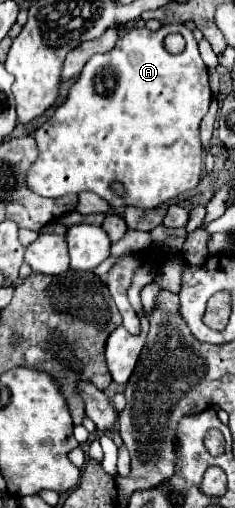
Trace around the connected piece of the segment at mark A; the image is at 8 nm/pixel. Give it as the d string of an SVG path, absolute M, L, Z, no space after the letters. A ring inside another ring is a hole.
M181 23L163 25L159 31L133 29L125 33L111 53L93 55L83 67L79 79L69 89L67 101L57 107L55 115L35 131L39 157L29 167L25 183L41 197L63 197L67 193L91 191L105 199L113 209L127 205L151 209L163 203L175 201L183 193L197 187L201 177L201 139L199 123L205 117L211 103L209 73L199 55L197 41ZM169 33L181 33L185 37L185 51L171 55L163 41ZM111 183L123 183L127 195L121 199L111 193Z

